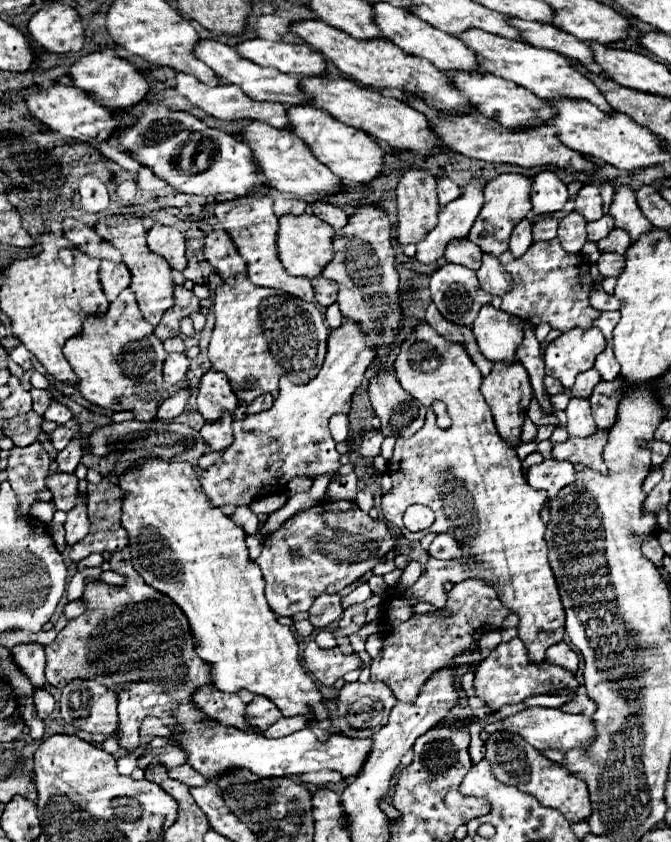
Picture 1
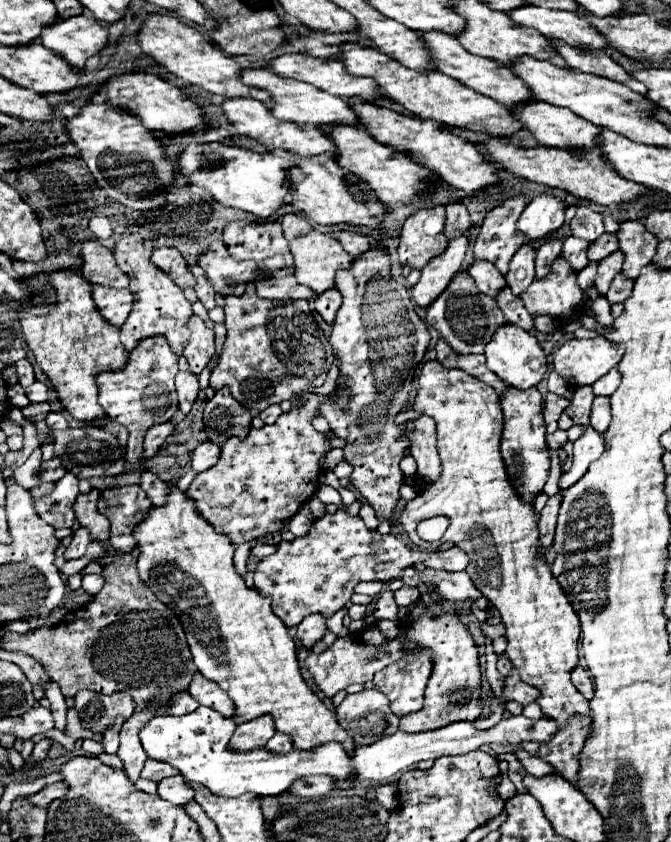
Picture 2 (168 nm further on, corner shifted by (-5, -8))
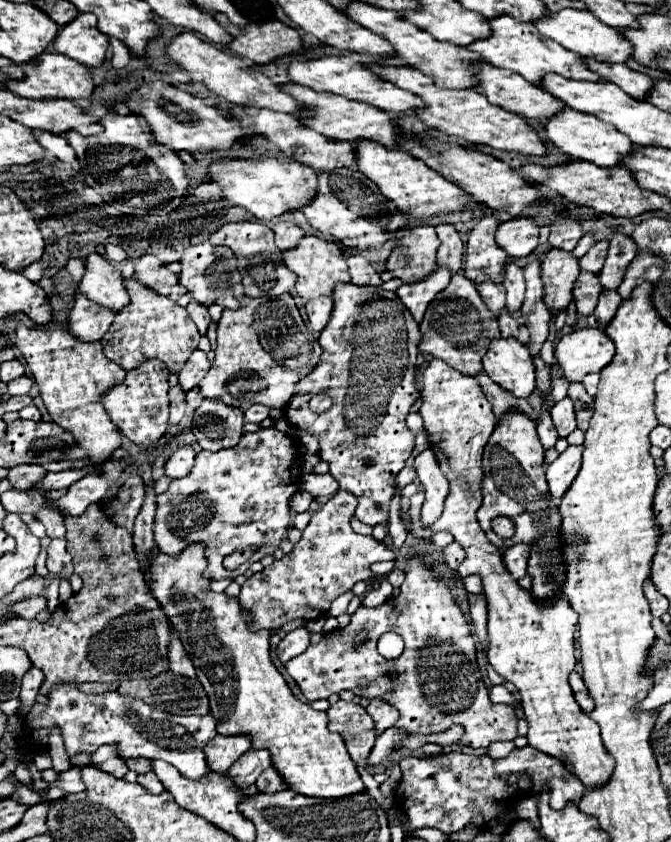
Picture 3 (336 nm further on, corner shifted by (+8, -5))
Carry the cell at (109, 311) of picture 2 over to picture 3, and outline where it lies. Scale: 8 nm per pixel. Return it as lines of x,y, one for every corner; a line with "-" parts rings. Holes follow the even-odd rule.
77,293
69,317
69,329
75,337
83,341
97,341
103,339
113,319
115,319
113,309
105,309
103,305
93,305
93,301
89,301
83,293

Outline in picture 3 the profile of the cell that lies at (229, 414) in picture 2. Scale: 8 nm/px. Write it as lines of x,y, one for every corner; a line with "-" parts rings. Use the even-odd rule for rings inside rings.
203,399
193,415
193,433
197,443
207,451
229,449
239,443
243,435
243,411
229,407
223,401

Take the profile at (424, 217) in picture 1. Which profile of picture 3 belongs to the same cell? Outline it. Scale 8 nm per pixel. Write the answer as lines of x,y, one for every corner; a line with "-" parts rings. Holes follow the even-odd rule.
431,225
407,229
387,259
385,269
393,277
403,279
403,283
421,281
435,269
437,247
439,237

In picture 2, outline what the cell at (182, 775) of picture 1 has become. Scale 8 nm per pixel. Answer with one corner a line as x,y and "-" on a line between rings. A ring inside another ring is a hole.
178,774
178,776
170,776
170,778
164,778
158,782
158,796
172,804
186,806
188,800
194,798
194,790
186,784
184,776

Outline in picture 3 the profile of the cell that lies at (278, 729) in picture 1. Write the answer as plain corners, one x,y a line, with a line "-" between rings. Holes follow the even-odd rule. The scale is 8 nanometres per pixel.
249,749
245,751
233,767
227,771
227,775
233,779
233,783
239,789
245,789
255,783
255,779
271,765
271,757
267,749

